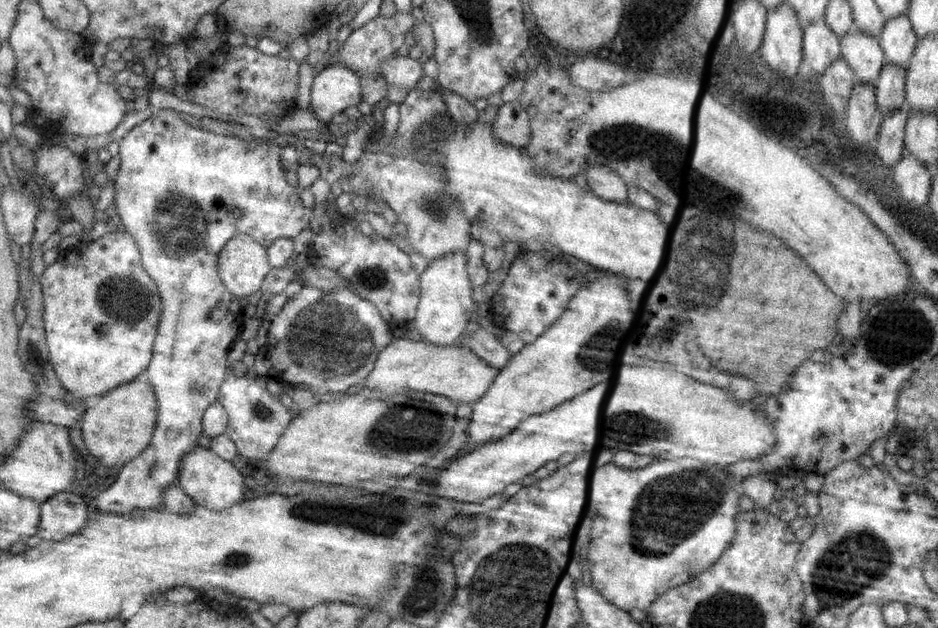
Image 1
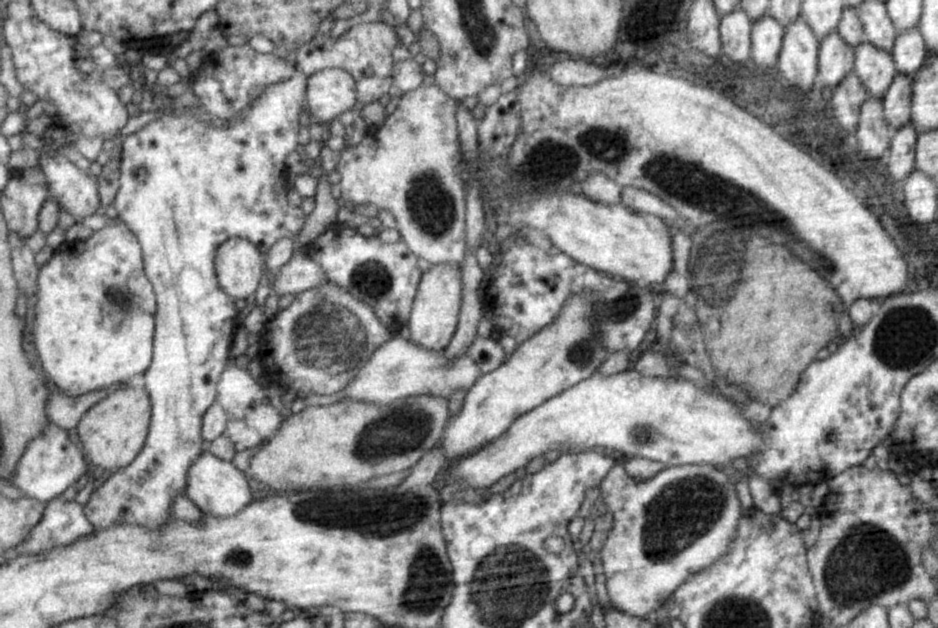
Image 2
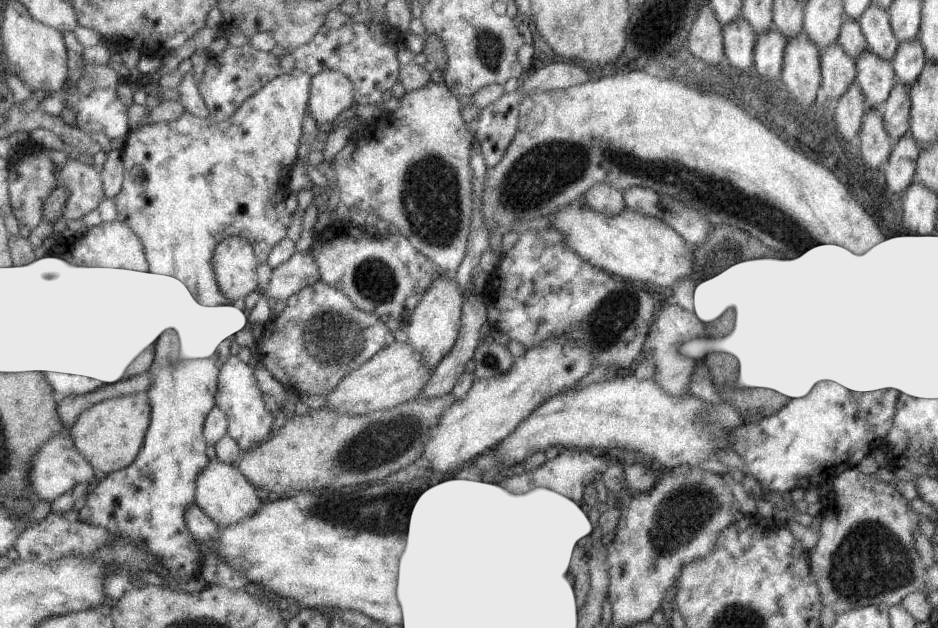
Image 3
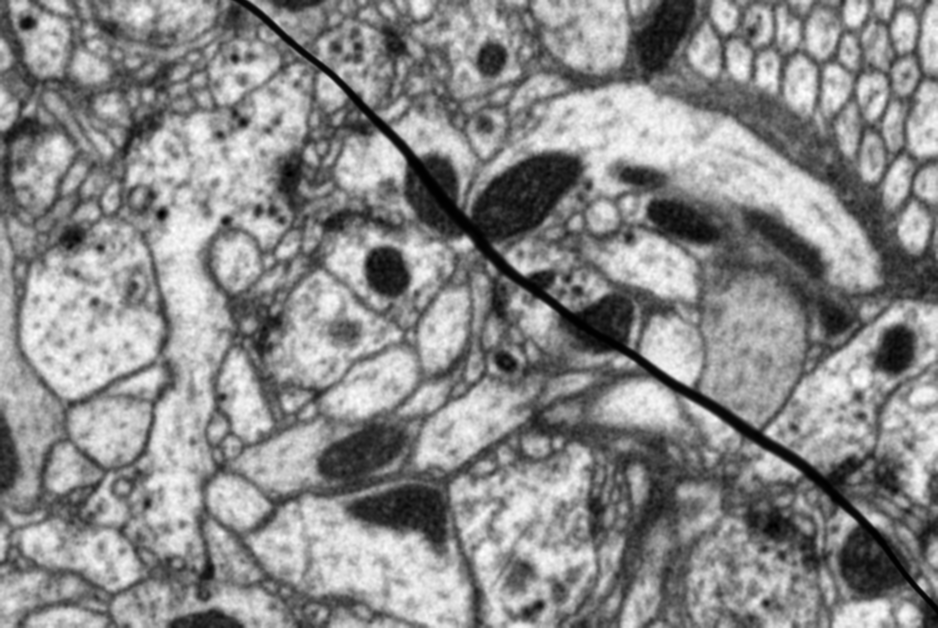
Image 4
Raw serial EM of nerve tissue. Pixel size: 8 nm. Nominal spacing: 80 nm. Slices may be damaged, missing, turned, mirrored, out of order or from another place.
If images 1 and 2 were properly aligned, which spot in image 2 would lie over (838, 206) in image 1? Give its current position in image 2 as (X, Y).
(848, 208)

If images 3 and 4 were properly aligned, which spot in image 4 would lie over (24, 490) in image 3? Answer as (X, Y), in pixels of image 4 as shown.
(26, 488)

